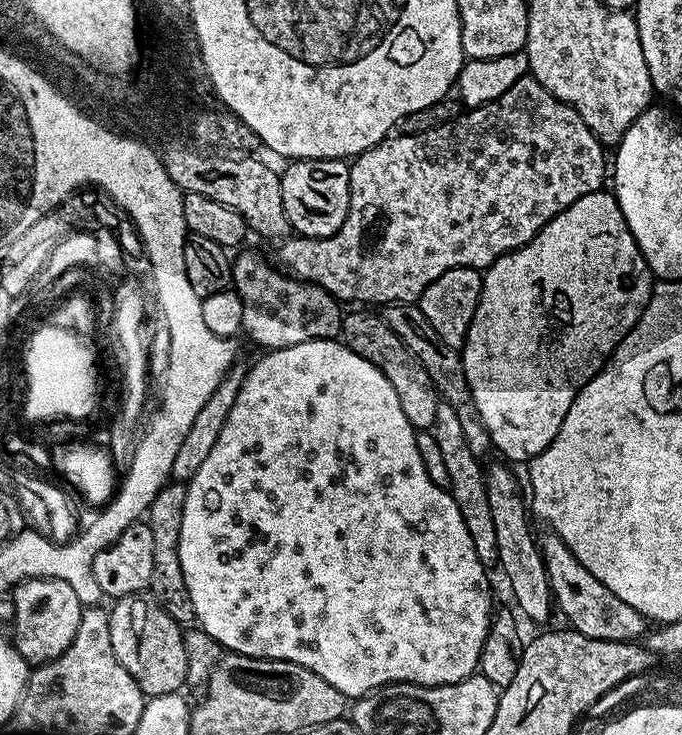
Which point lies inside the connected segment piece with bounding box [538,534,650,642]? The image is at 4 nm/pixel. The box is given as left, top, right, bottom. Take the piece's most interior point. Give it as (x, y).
(592, 609)

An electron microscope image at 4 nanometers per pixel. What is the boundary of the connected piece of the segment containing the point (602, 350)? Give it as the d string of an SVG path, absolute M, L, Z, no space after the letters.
M608 190L591 192L578 198L578 202L574 202L566 210L550 218L550 222L546 222L546 226L542 226L542 230L537 232L534 238L530 238L530 242L514 249L513 252L507 252L505 256L499 256L486 269L483 277L484 285L478 310L474 310L474 318L470 322L470 330L466 334L466 342L462 349L466 378L474 394L474 406L478 406L478 414L482 414L482 422L486 422L486 430L492 439L493 449L497 453L500 451L505 456L501 456L505 461L531 462L535 456L542 454L542 450L546 450L546 446L550 446L550 442L554 442L562 426L562 418L566 418L570 410L570 402L574 402L576 391L586 386L590 378L594 378L603 370L612 356L612 351L622 342L622 338L626 338L626 334L630 334L638 318L642 318L652 297L654 277L648 269L646 258L642 258L642 250L638 250L638 242L634 242L634 234L630 234L630 226L618 206L615 195Z

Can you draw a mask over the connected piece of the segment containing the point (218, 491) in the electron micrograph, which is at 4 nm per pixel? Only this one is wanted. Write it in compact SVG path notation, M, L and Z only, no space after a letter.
M339 339L311 340L298 346L274 348L263 353L264 357L253 368L247 369L242 390L238 390L238 398L230 409L230 418L226 418L226 426L222 426L222 434L218 434L218 442L214 442L214 450L202 462L198 474L187 481L186 510L182 510L182 534L178 538L178 558L182 562L182 574L186 574L186 590L190 590L190 602L194 602L196 611L195 623L210 634L220 644L221 649L238 656L253 656L263 660L285 660L298 666L306 666L318 678L326 678L334 690L338 690L345 698L367 696L374 688L383 688L386 684L417 684L418 686L446 686L454 682L462 682L467 676L473 675L480 667L482 646L486 642L486 634L492 625L494 607L492 608L492 588L488 585L486 566L474 554L474 542L470 542L470 534L466 530L466 522L462 522L462 514L454 502L452 493L447 488L434 486L430 482L430 474L426 474L426 466L422 466L422 458L418 454L416 432L406 422L406 414L402 414L402 405L398 403L398 394L394 394L394 386L386 382L386 374L378 370L366 358L354 354Z

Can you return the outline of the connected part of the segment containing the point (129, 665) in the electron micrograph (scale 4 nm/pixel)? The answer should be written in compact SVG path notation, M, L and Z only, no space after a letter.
M148 594L122 596L113 604L116 605L108 612L110 642L114 645L114 654L118 658L118 662L122 666L126 666L130 678L134 678L134 682L138 682L138 686L148 698L180 692L186 684L186 646L181 625L176 624L174 618L170 618L170 614L166 614L166 610L162 610L159 602L153 600Z

